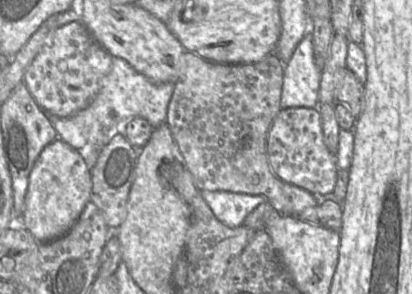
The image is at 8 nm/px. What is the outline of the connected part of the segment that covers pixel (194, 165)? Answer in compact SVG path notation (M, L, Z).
M185 51L180 60L180 76L174 83L166 122L199 191L261 195L278 213L299 217L308 209L316 209L320 200L307 190L278 178L267 159L268 132L281 110L283 73L284 65L275 54L257 63L233 65L213 63Z

